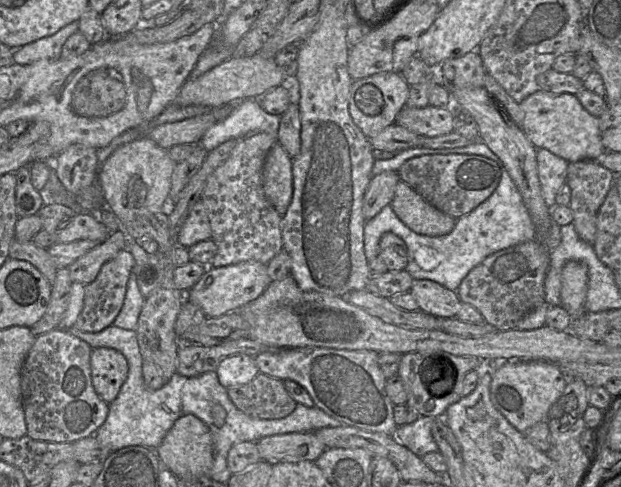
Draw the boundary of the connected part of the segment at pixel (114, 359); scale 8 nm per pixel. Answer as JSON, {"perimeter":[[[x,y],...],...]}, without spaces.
{"perimeter":[[[92,348],[90,368],[95,392],[104,402],[111,403],[117,397],[128,375],[126,358],[112,348]]]}

